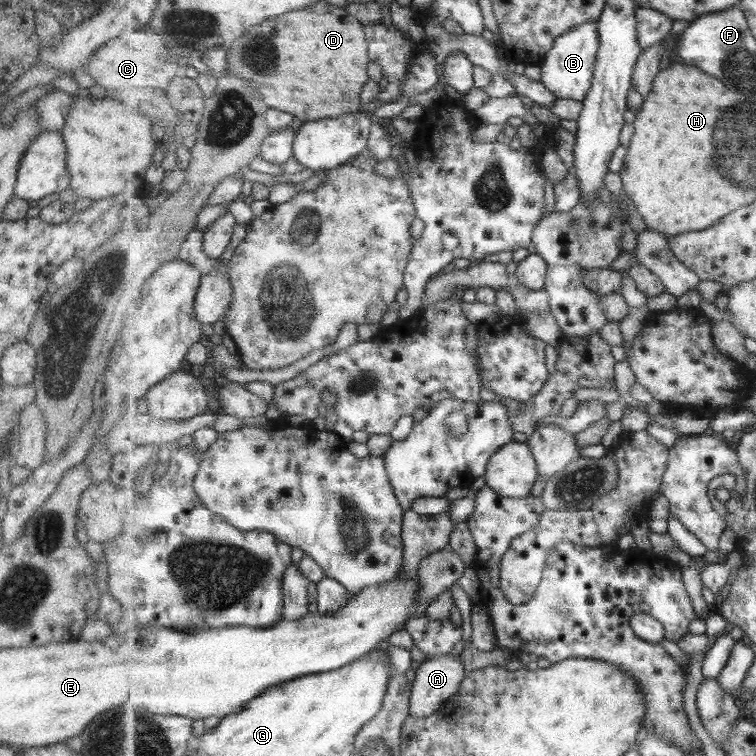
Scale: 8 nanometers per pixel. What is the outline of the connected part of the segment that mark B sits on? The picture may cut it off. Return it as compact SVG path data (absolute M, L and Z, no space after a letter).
M586 22L573 28L572 31L555 39L552 49L547 52L543 63L539 66L531 65L524 67L523 74L527 70L538 71L537 79L546 84L557 98L584 101L592 88L595 65L597 65L597 54L600 51L600 30L598 22Z

